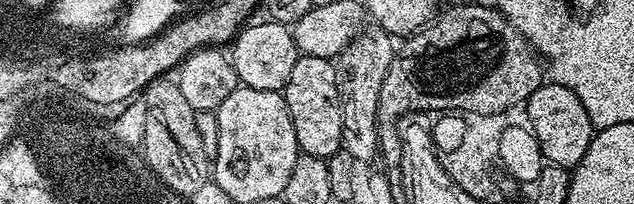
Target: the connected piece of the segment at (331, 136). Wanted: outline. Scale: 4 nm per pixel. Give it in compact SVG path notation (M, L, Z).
M301 55L283 87L284 102L294 123L301 153L329 159L342 149L342 107L336 82L336 66L329 58Z

